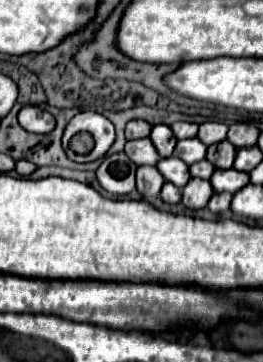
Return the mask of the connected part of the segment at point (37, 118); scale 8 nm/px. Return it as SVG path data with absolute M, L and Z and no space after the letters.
M22 106L22 110L18 112L18 122L24 130L36 134L46 134L54 130L54 116L38 106Z

